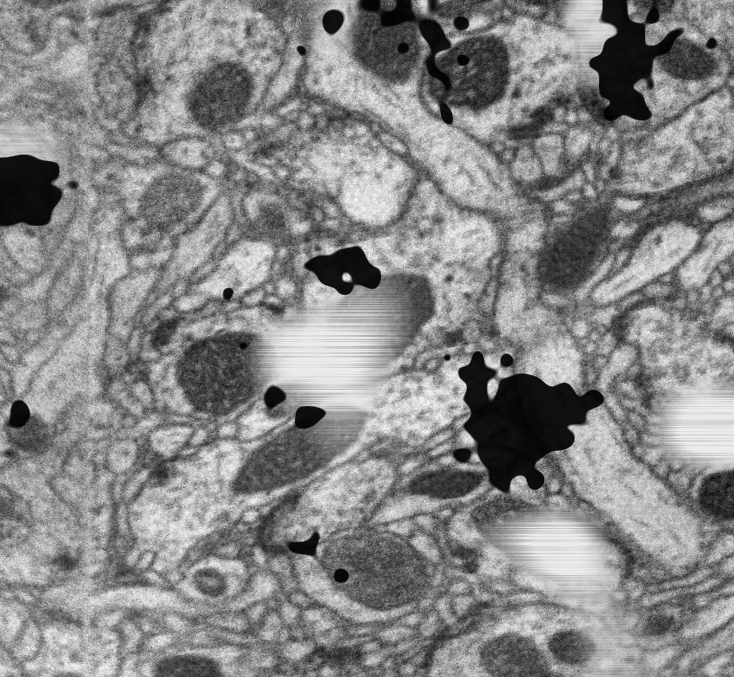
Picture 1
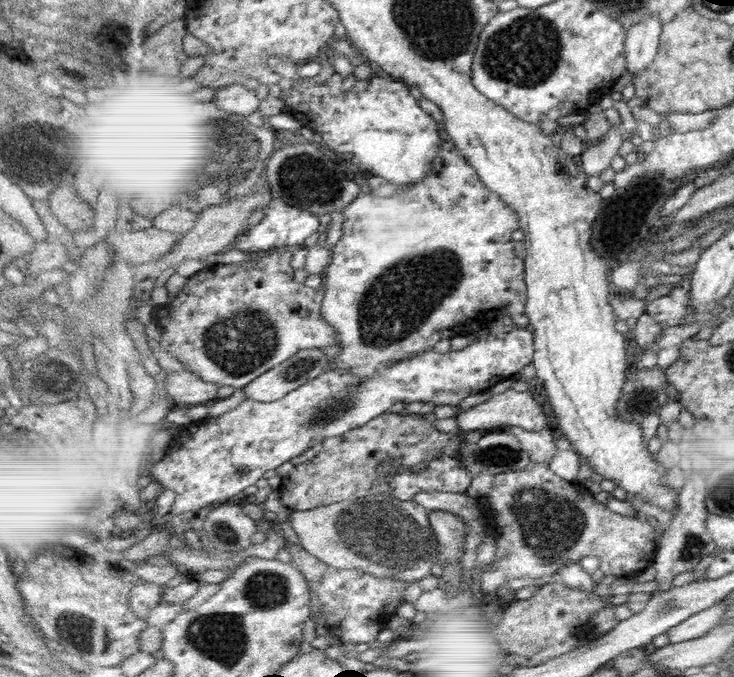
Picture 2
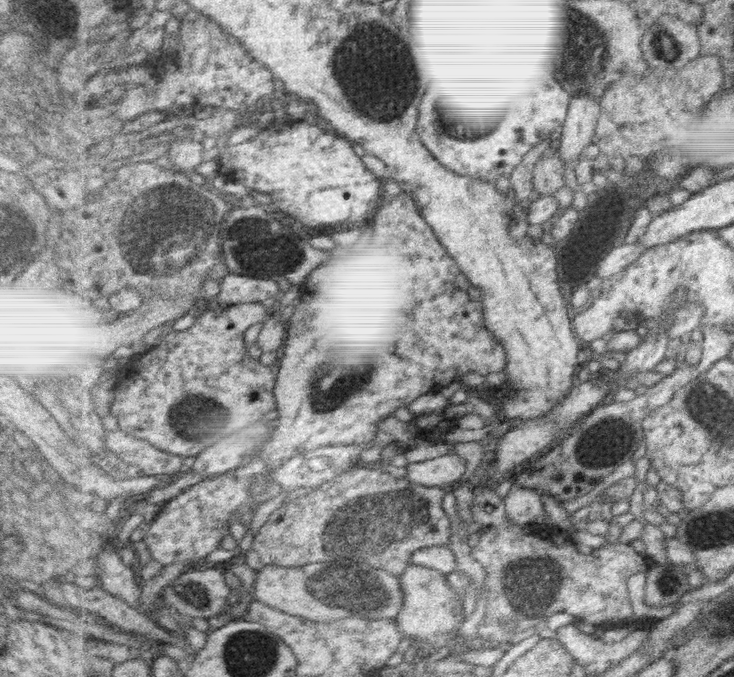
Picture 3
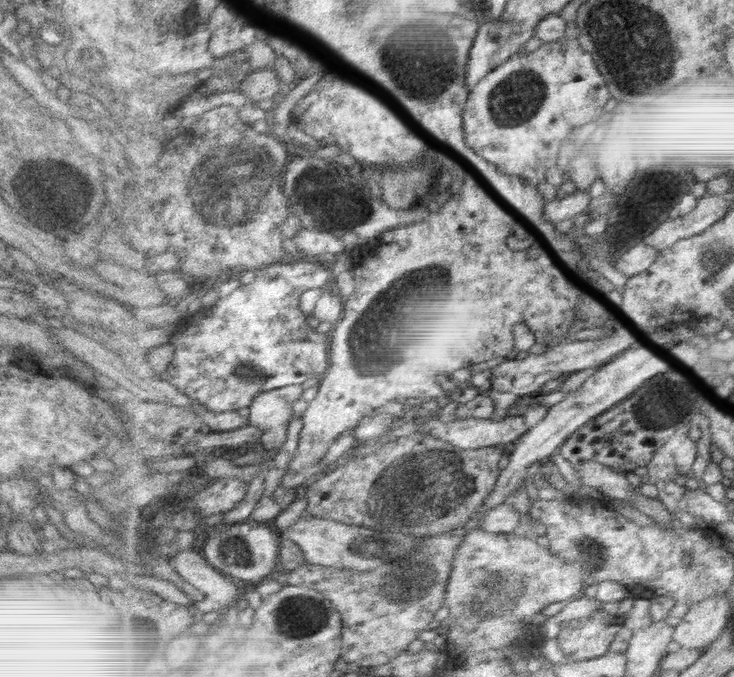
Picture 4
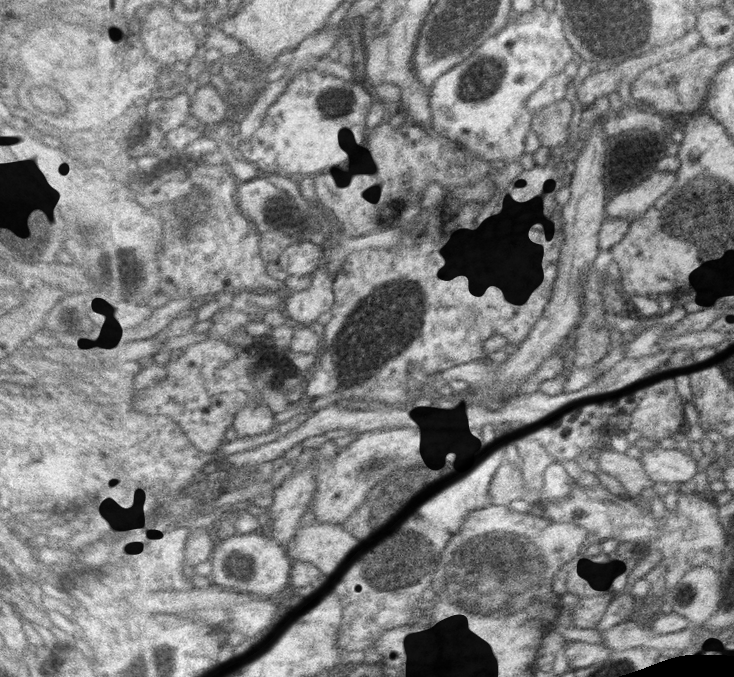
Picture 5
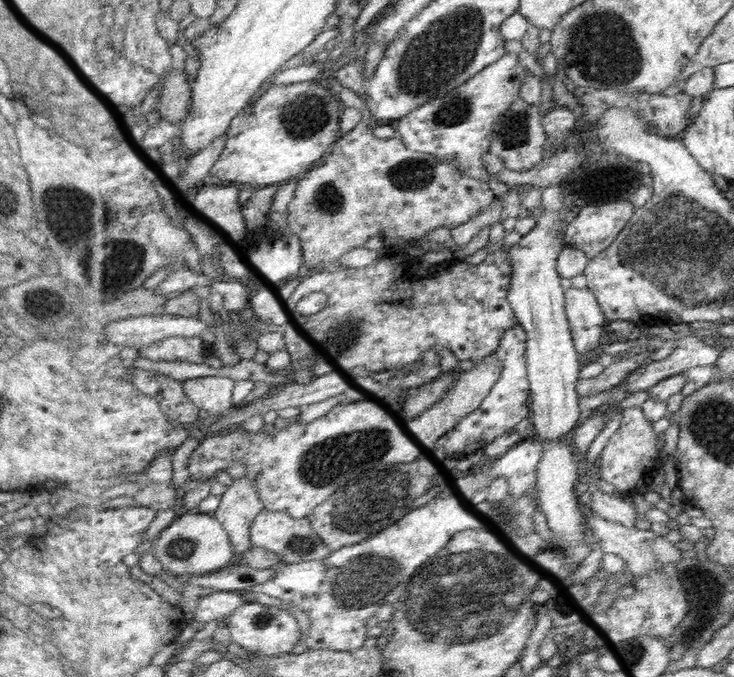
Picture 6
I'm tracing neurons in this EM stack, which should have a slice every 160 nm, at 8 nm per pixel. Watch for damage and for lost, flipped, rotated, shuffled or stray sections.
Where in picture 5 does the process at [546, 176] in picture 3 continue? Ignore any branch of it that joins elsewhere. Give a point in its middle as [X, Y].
[553, 123]

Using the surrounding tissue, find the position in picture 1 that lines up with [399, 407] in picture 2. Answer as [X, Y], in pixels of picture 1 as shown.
[374, 439]

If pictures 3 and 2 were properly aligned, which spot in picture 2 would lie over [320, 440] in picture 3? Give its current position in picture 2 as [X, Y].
[353, 379]

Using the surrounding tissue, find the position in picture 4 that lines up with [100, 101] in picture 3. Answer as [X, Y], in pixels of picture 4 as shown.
[171, 48]

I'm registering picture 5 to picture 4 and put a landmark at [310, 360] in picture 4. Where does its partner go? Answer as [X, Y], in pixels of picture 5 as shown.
[296, 381]

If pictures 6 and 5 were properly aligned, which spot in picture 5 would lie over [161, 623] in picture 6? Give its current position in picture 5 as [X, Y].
[219, 642]

